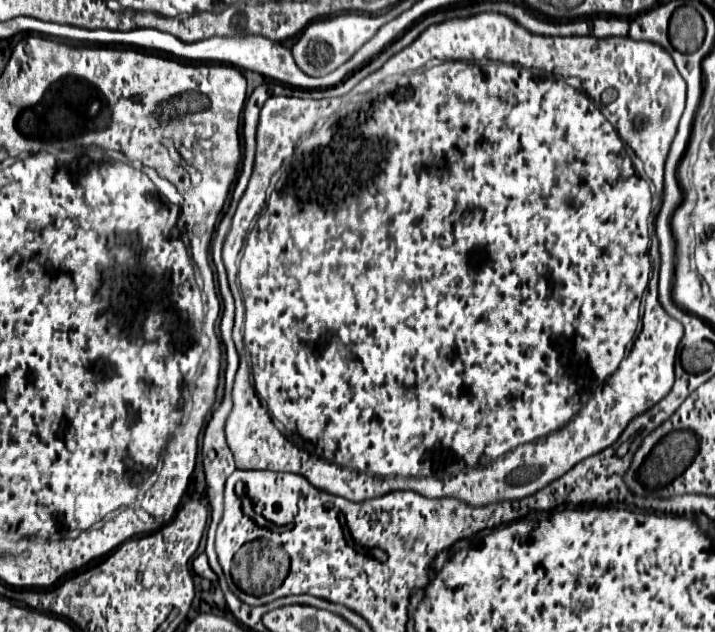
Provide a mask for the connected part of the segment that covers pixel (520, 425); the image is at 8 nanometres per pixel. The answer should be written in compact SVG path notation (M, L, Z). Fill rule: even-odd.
M486 11L486 13L478 13L478 15L472 15L472 17L456 17L456 19L446 19L446 21L442 21L442 23L436 23L436 25L430 25L430 27L428 27L428 29L426 29L426 31L424 31L424 33L422 33L422 35L420 35L420 37L418 37L418 39L416 39L416 41L414 41L414 43L412 43L412 45L408 45L408 47L406 47L406 49L402 49L402 51L400 51L400 53L398 53L398 55L394 55L394 57L390 57L390 59L388 59L388 63L384 63L384 67L380 67L380 69L378 69L378 71L374 71L374 73L372 73L372 75L368 75L368 77L366 77L366 79L364 79L364 81L362 81L362 83L360 83L360 85L356 85L356 87L354 87L354 89L352 89L352 91L350 91L350 93L346 93L346 95L342 95L342 97L334 97L334 99L316 99L316 100L315 100L315 99L302 99L302 98L296 98L296 97L270 97L270 99L268 99L268 101L266 101L266 103L264 103L264 107L262 107L262 111L260 111L260 121L258 121L258 135L256 135L256 141L258 141L258 147L256 147L256 161L254 161L254 173L252 173L252 177L250 177L250 183L248 183L248 189L246 189L246 193L244 193L244 195L242 195L242 199L240 199L240 203L238 203L238 209L236 209L236 215L234 215L234 219L232 219L232 227L230 227L230 231L228 231L228 235L226 235L226 241L224 241L224 249L222 249L222 259L224 259L224 266L225 266L225 269L226 269L226 271L228 271L228 283L229 283L229 286L230 286L230 290L231 290L231 292L232 292L232 295L234 295L234 303L235 303L235 318L234 318L234 326L233 326L233 331L232 331L232 338L233 338L233 341L234 341L234 343L235 343L235 346L236 346L236 349L237 349L237 352L238 352L238 354L239 354L239 357L240 357L240 364L239 364L239 368L238 368L238 370L237 370L237 373L236 373L236 376L235 376L235 379L234 379L234 386L233 386L233 389L232 389L232 411L230 411L230 417L228 417L228 419L226 419L226 439L228 439L228 447L230 447L230 451L232 451L232 453L234 453L234 459L236 459L236 467L238 467L238 469L272 469L272 471L290 471L290 473L298 473L298 475L302 475L302 477L306 477L306 479L308 479L308 481L310 481L310 485L314 485L314 487L316 487L316 489L320 489L320 491L326 491L326 493L330 493L330 495L338 495L338 497L344 497L344 499L348 499L348 501L356 501L356 503L362 503L362 501L368 501L368 499L374 499L374 497L382 497L382 495L386 495L386 493L390 493L390 491L398 491L398 489L402 489L402 491L414 491L414 493L420 493L420 495L424 495L424 497L430 497L430 499L440 499L440 497L454 497L454 499L458 499L458 501L462 501L462 503L466 503L466 505L470 505L470 507L484 507L484 505L490 505L490 503L498 503L498 501L514 501L514 499L524 499L524 497L528 497L528 495L534 495L534 493L536 493L536 491L540 491L540 489L542 489L542 487L546 487L546 485L548 485L548 483L552 483L552 481L554 481L554 479L558 479L558 477L562 477L562 475L564 475L564 473L566 473L566 471L568 471L568 469L572 469L572 467L574 467L574 465L576 465L576 463L578 463L578 461L582 461L582 459L586 459L586 457L592 457L592 455L596 455L596 453L600 453L600 451L604 451L604 449L606 449L606 447L610 447L610 445L612 445L612 443L614 443L614 441L616 441L616 439L618 439L618 437L620 437L620 433L622 433L622 431L624 431L624 427L626 427L626 425L628 425L628 421L630 421L630 419L632 419L632 417L636 417L636 415L640 415L640 413L642 413L642 411L646 411L646 409L650 409L650 407L652 407L652 405L654 405L654 403L658 403L658 401L660 401L660 399L662 399L662 397L664 397L664 395L666 395L666 393L668 393L668 391L670 391L670 389L672 389L672 383L674 383L674 359L676 359L676 349L678 349L678 343L680 343L680 339L682 339L682 333L684 333L684 329L682 329L682 325L680 325L680 323L678 323L678 321L676 321L676 319L674 319L674 317L670 317L670 315L668 315L668 313L666 313L666 311L664 311L664 309L662 309L662 305L660 305L660 301L658 301L658 295L656 295L656 291L654 291L654 289L652 289L652 291L650 291L650 293L648 293L648 297L646 297L646 294L647 294L647 289L648 289L648 286L647 286L647 288L646 288L646 285L648 285L648 284L649 284L649 283L648 283L648 275L650 275L650 278L651 278L651 273L650 273L650 263L651 263L651 266L652 266L652 262L651 262L651 259L650 259L650 257L648 257L648 243L650 243L650 237L648 237L648 215L650 215L650 217L649 217L649 236L650 236L650 235L651 235L651 234L652 234L652 232L653 232L653 230L654 230L654 232L655 232L655 218L656 218L656 216L657 216L657 214L658 214L658 212L659 212L659 210L660 210L660 207L661 207L661 204L660 204L660 203L662 203L662 195L661 195L661 194L659 194L659 193L657 193L657 192L656 192L656 189L658 189L658 191L660 191L660 193L662 193L662 175L664 175L664 163L666 163L666 157L668 157L668 151L670 151L670 143L672 143L672 139L674 139L674 135L676 135L676 127L678 127L678 121L680 121L680 115L682 115L682 111L684 111L684 101L686 101L686 83L684 83L684 81L682 81L682 75L680 75L680 73L678 73L678 69L676 69L676 65L674 65L674 61L672 61L672 57L670 57L670 53L666 53L666 51L664 51L664 49L662 49L662 47L660 47L660 45L654 45L654 43L648 43L648 41L634 41L634 39L630 39L630 37L606 37L606 39L596 39L596 37L542 37L542 35L536 35L536 33L530 33L530 31L528 31L528 29L524 29L524 27L522 27L522 25L518 25L518 21L514 21L514 19L512 19L512 17L506 17L506 15L502 15L502 13L494 13L494 11ZM566 79L580 79L580 83L582 83L582 89L584 89L584 91L582 91L582 89L574 89L574 87L570 87L570 85L568 85L568 83L566 83ZM625 143L626 143L626 145L630 145L630 147L632 147L632 149L634 149L634 153L636 153L636 155L638 155L638 157L640 157L640 159L642 159L642 163L644 163L644 171L646 171L646 175L648 175L648 177L650 177L650 179L652 179L652 181L654 181L654 184L653 184L653 183L652 183L652 181L650 181L650 180L648 180L648 179L646 179L646 178L642 178L642 177L639 177L639 176L638 176L638 173L637 173L637 172L640 172L640 171L639 171L639 170L640 170L640 169L639 169L639 167L638 167L638 166L639 166L639 164L638 164L638 165L635 165L635 166L634 166L634 165L633 165L633 162L632 162L632 159L631 159L631 157L630 157L630 156L628 156L628 151L627 151L627 149L626 149L626 145L625 145ZM480 181L502 181L502 185L494 185L494 183L488 183L488 185L484 185L484 187L482 187L482 185L480 185ZM643 313L644 313L644 319L642 319L642 331L640 331L640 333L638 333L638 337L636 337L636 333L635 333L635 336L634 336L634 331L636 331L636 330L637 330L637 329L636 329L636 325L637 325L637 327L638 327L638 326L639 326L639 323L638 323L638 319L640 319L640 320L641 320L641 317L642 317L642 315L643 315ZM272 419L276 419L276 421L278 421L278 423L282 423L282 425L284 425L284 433L286 433L286 435L282 435L282 433L280 433L280 429L278 429L278 427L276 427L276 425L274 425L274 421L272 421Z

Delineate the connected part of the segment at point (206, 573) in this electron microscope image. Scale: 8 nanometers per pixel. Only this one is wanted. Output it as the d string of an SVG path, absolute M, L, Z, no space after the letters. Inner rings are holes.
M206 553L198 555L198 557L194 559L192 567L194 567L194 571L196 571L196 573L198 573L200 577L206 577L206 579L210 579L210 581L218 581L216 573L214 573L214 571L210 569L210 565L208 565L208 559L206 559Z

